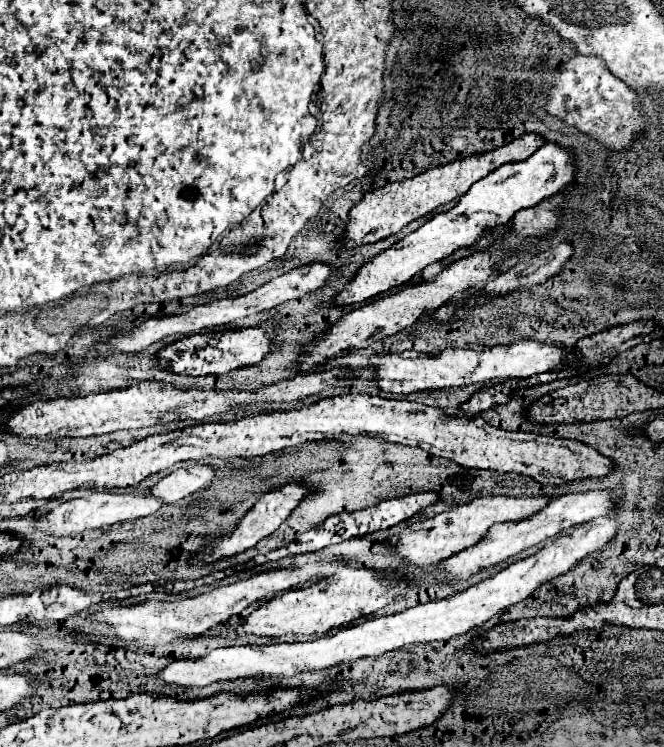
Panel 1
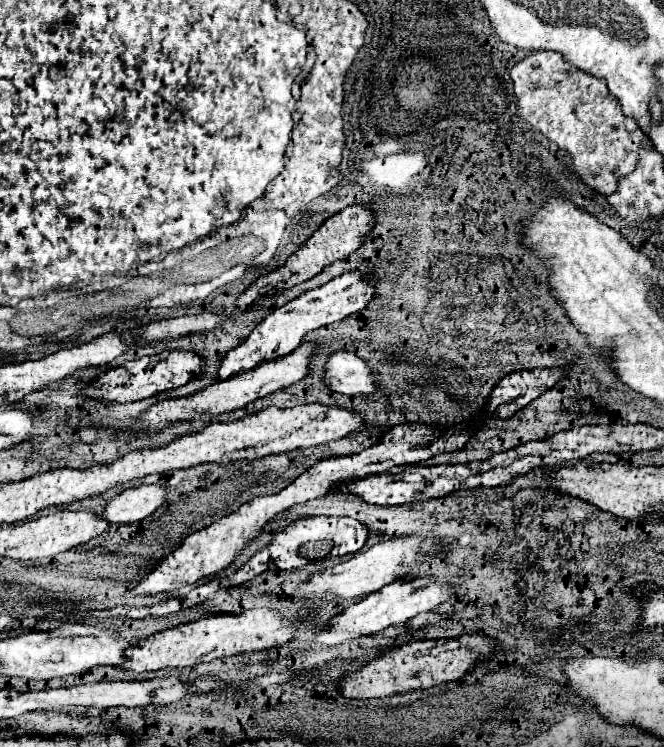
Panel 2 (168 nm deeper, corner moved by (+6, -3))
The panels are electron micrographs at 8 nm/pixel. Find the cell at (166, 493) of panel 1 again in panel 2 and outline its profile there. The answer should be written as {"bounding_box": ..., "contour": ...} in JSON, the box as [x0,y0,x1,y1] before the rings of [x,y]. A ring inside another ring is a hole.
{"bounding_box":[102,484,168,524],"contour":[[[142,484],[138,488],[128,488],[108,502],[102,516],[114,524],[132,524],[148,518],[166,502],[168,488],[162,484]]]}

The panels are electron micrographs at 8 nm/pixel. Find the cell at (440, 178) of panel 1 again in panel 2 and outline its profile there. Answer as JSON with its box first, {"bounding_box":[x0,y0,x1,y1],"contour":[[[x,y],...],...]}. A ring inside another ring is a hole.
{"bounding_box":[236,204,378,312],"contour":[[[350,204],[350,206],[346,206],[344,210],[340,210],[338,214],[334,214],[332,218],[328,218],[328,220],[310,236],[310,240],[308,240],[296,254],[292,254],[292,256],[286,260],[284,266],[280,266],[278,270],[272,270],[268,276],[258,278],[244,294],[240,294],[240,298],[236,300],[238,308],[244,312],[246,306],[252,304],[258,296],[262,296],[262,294],[274,294],[276,290],[284,290],[284,288],[292,288],[292,286],[296,286],[296,284],[300,284],[300,282],[310,280],[312,276],[316,276],[318,272],[322,272],[328,264],[334,264],[334,262],[338,262],[338,260],[348,258],[348,256],[350,256],[352,252],[356,252],[356,250],[364,244],[364,240],[370,236],[372,228],[376,226],[376,216],[378,216],[378,212],[376,212],[372,206],[366,208],[366,206],[362,206],[362,204]]]}

